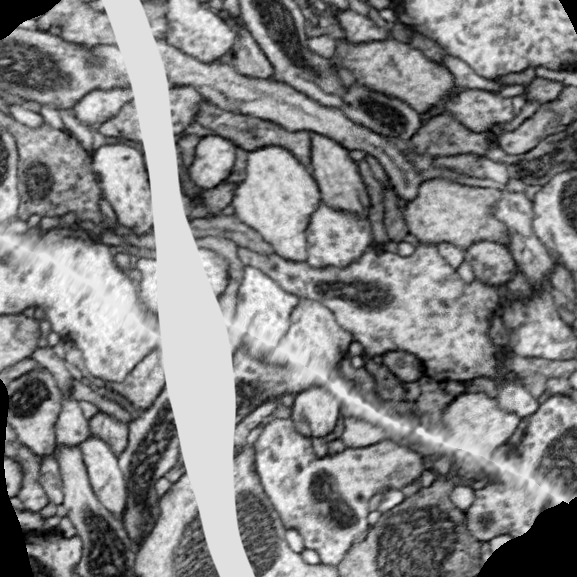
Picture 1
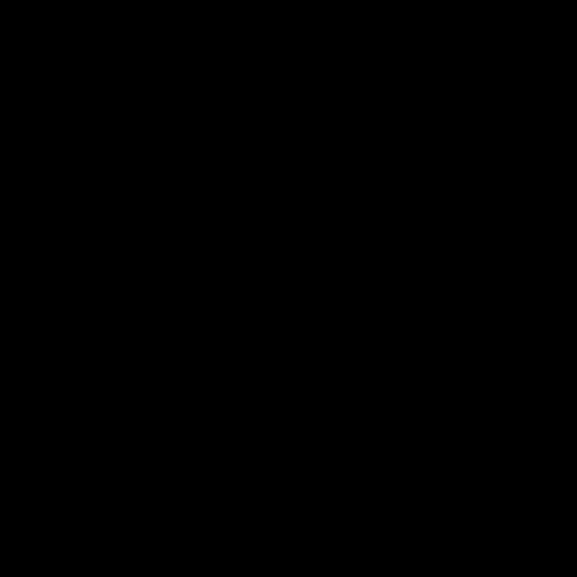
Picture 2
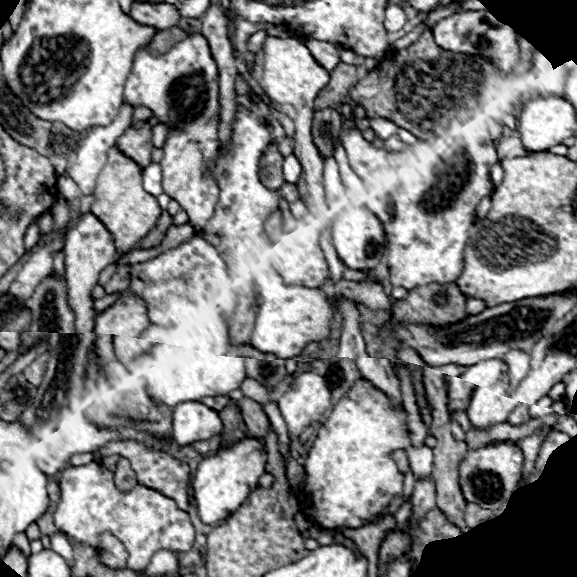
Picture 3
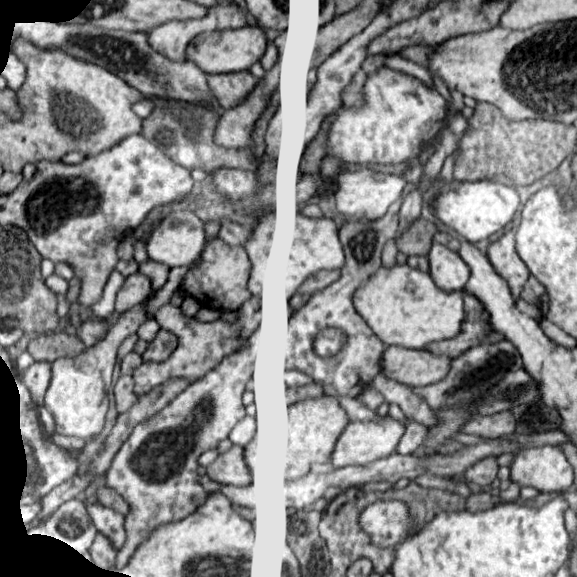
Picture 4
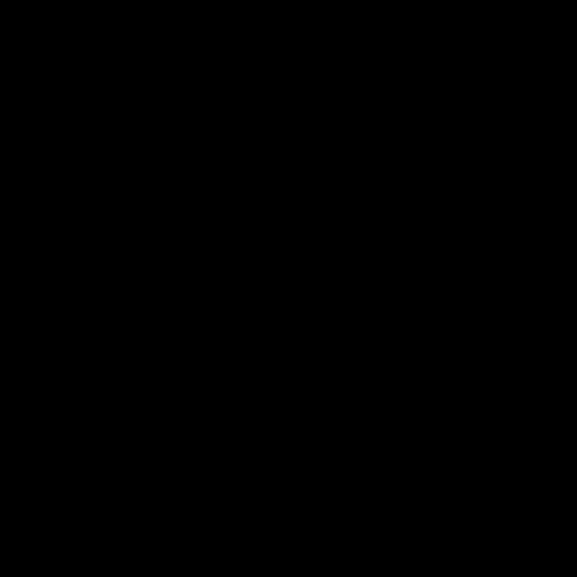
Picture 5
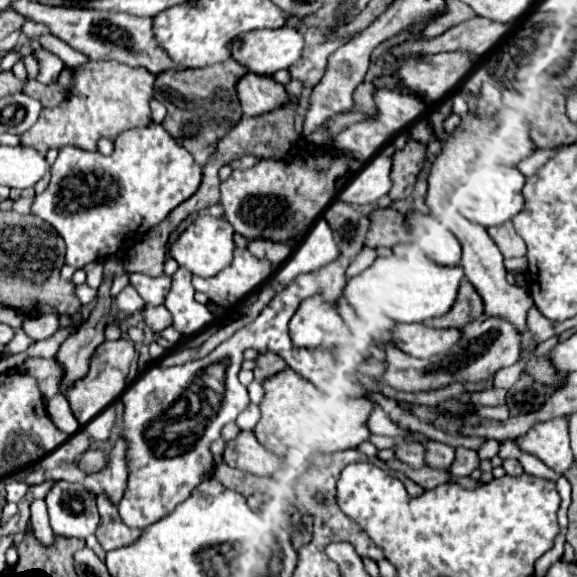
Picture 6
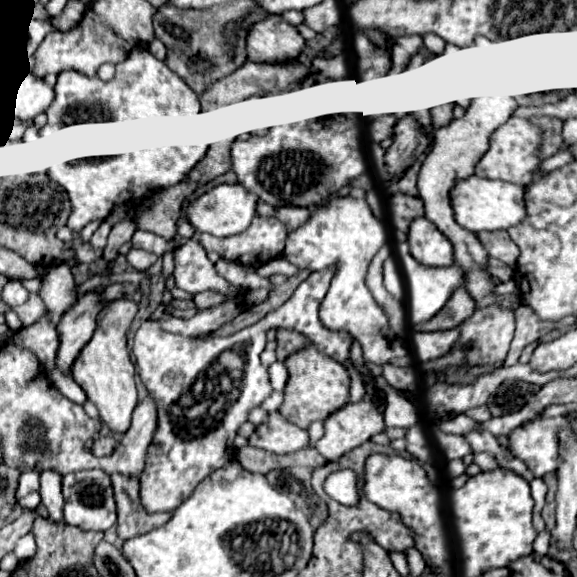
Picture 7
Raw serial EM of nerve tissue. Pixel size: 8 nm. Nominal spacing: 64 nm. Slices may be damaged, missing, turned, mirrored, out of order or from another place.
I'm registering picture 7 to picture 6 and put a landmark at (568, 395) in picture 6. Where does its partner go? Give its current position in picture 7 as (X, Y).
(553, 395)

